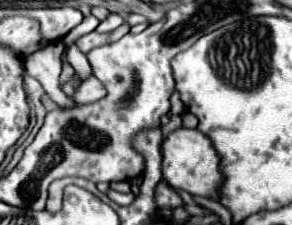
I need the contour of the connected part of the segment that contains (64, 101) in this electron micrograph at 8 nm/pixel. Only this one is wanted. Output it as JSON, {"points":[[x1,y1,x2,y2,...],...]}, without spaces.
{"points":[[58,40,58,42,52,42,48,44,46,48,26,56,22,60,24,64,24,72,32,78,36,78,44,90,48,92,48,96,58,104,58,106,76,106,60,88,58,88,58,76,60,76,60,70,62,70,62,62,60,62,60,56,64,52,64,44]]}

